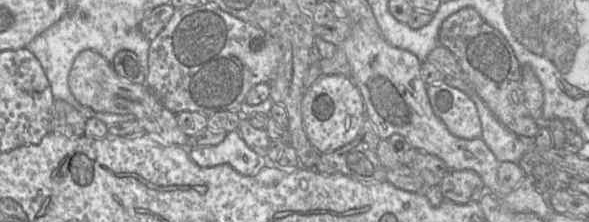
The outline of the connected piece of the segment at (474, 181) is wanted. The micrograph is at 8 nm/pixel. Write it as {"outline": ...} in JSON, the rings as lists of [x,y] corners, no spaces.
{"outline":[[[449,171],[441,180],[438,190],[444,200],[458,204],[478,204],[478,201],[485,194],[485,185],[474,171]]]}

